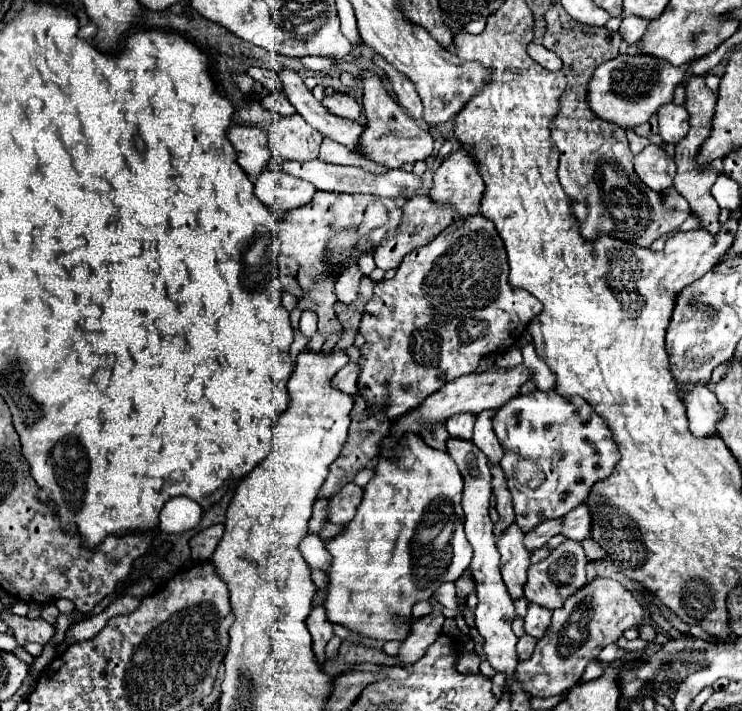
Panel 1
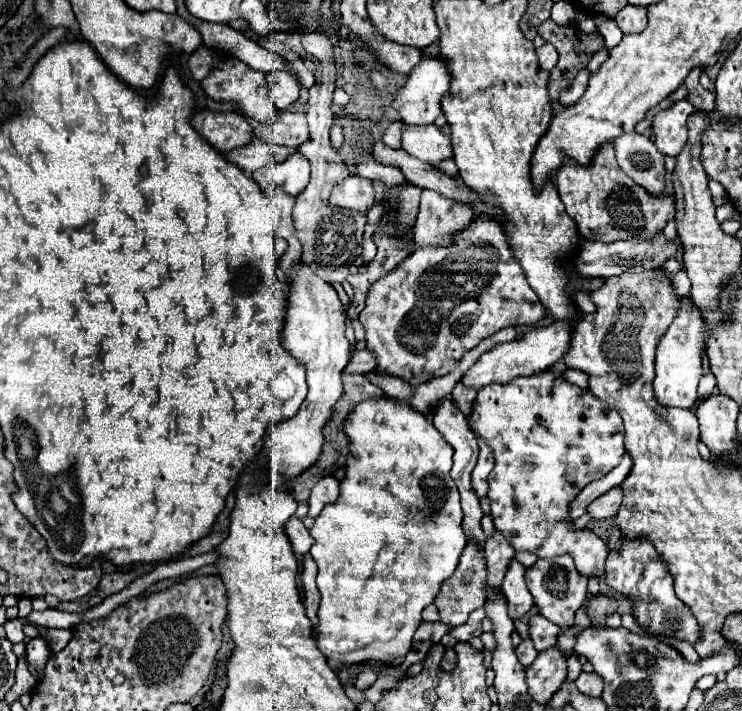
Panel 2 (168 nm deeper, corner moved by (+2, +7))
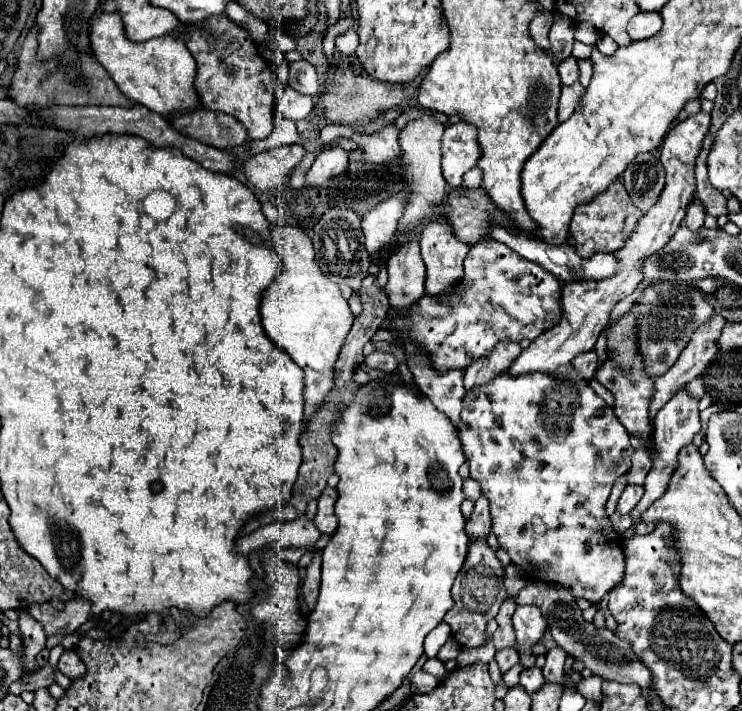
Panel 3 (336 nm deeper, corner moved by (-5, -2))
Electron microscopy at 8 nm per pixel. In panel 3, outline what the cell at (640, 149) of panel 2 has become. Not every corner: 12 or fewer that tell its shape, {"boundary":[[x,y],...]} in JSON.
{"boundary":[[640,153],[622,179],[646,213],[660,197],[666,173],[654,153]]}

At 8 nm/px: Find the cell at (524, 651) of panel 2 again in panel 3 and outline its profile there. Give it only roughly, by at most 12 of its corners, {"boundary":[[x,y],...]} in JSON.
{"boundary":[[540,667],[520,673],[520,685],[534,693],[544,685]]}

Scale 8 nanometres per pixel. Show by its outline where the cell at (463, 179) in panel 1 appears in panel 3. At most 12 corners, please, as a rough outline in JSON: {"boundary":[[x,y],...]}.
{"boundary":[[444,217],[422,231],[426,293],[440,295],[462,277],[470,245]]}

